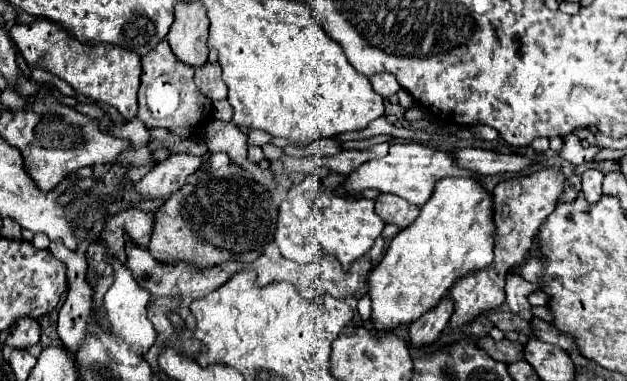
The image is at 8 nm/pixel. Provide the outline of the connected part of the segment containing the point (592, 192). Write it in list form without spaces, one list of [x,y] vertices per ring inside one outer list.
[[[589,168],[583,172],[583,194],[589,202],[597,202],[597,198],[601,198],[601,182],[603,182],[603,172]]]

